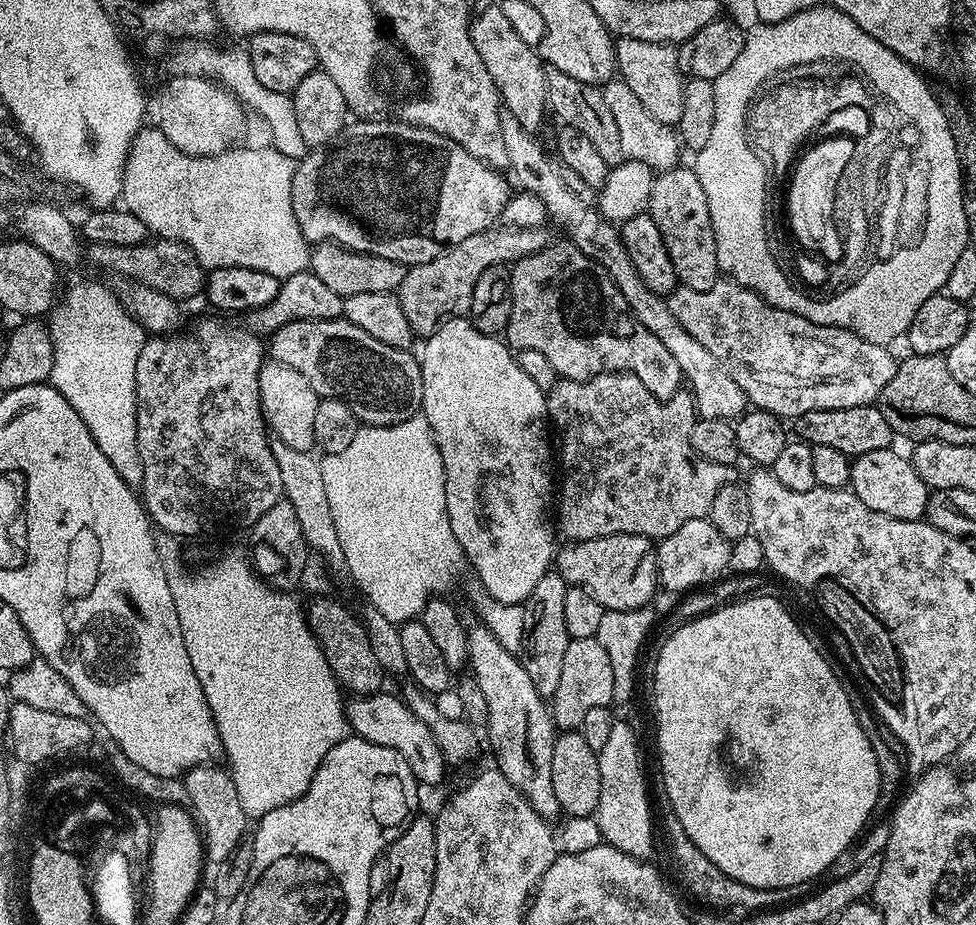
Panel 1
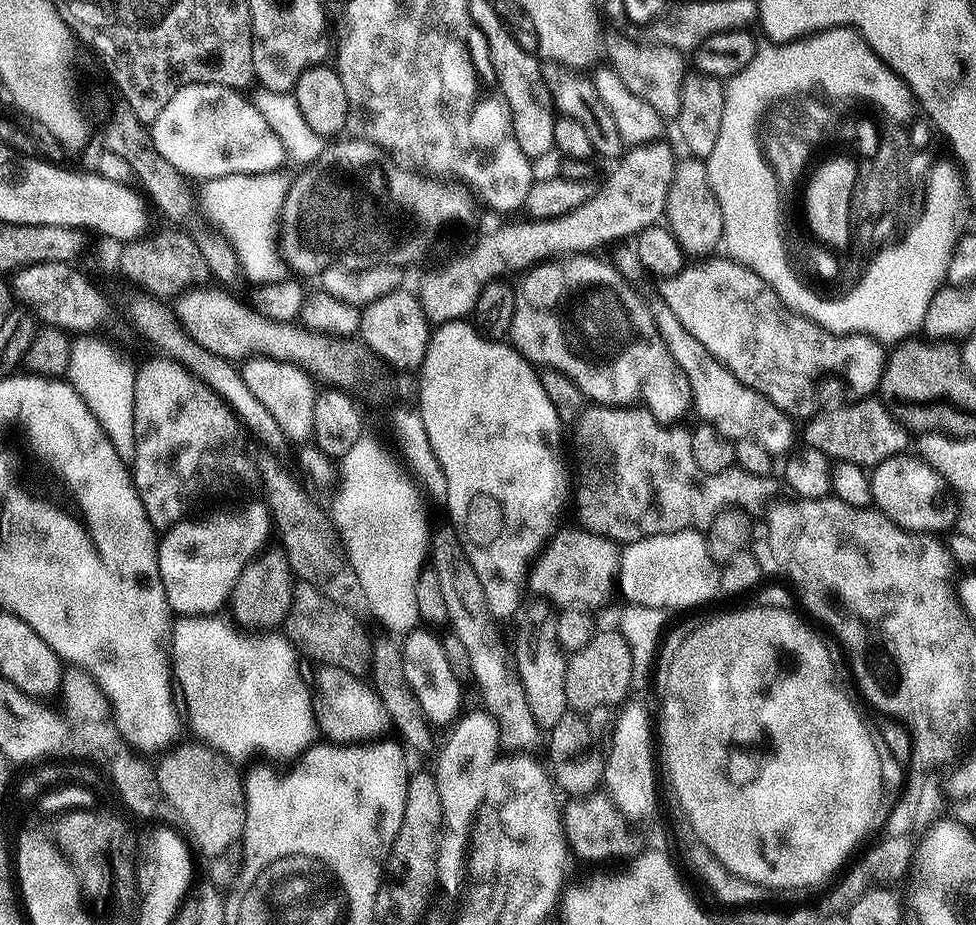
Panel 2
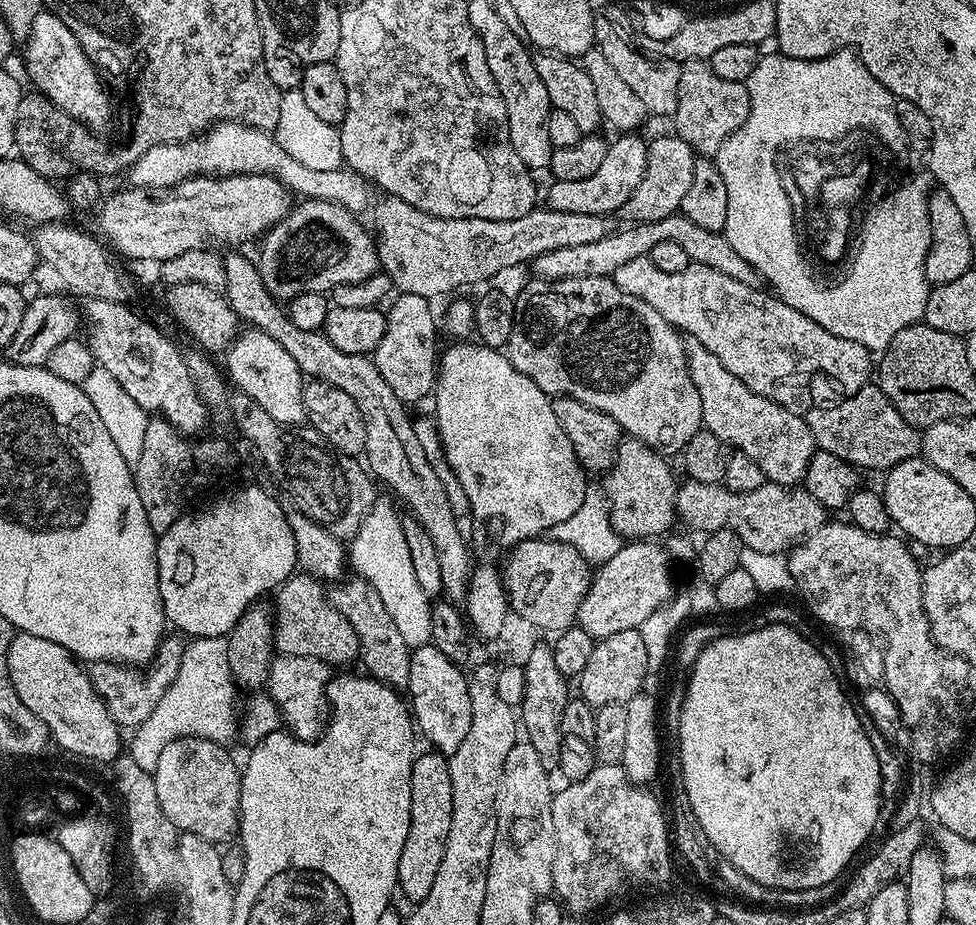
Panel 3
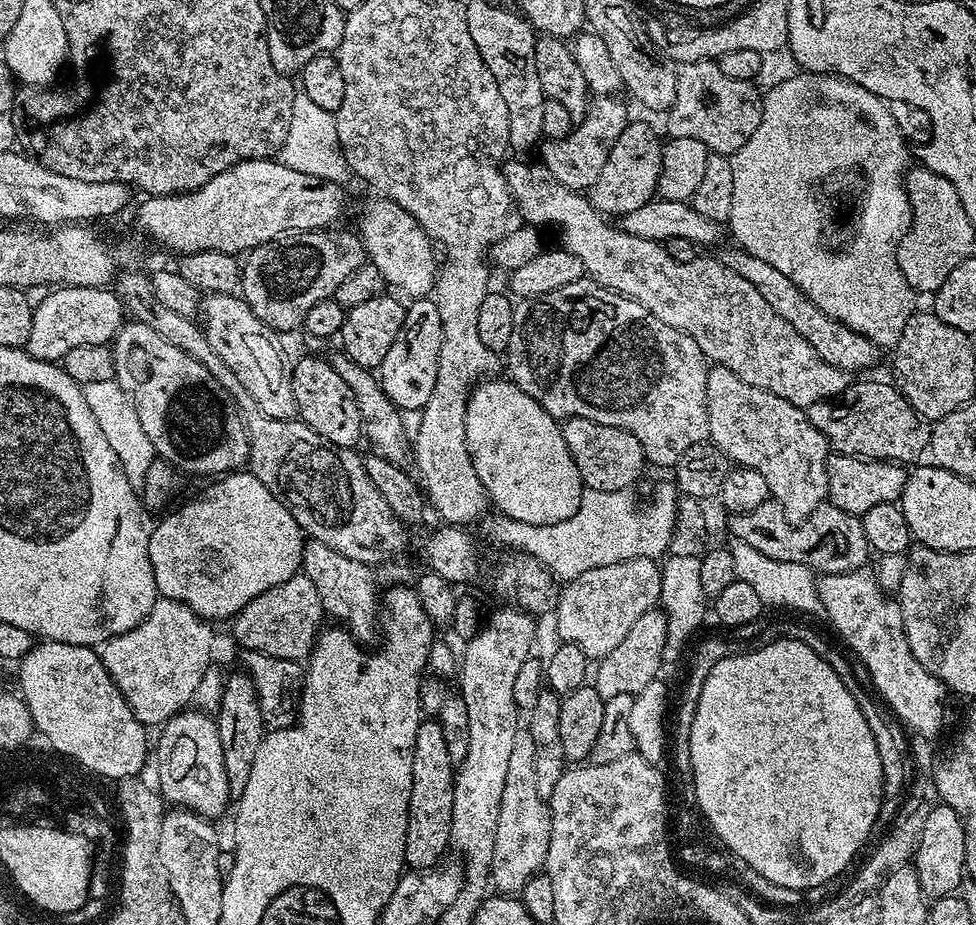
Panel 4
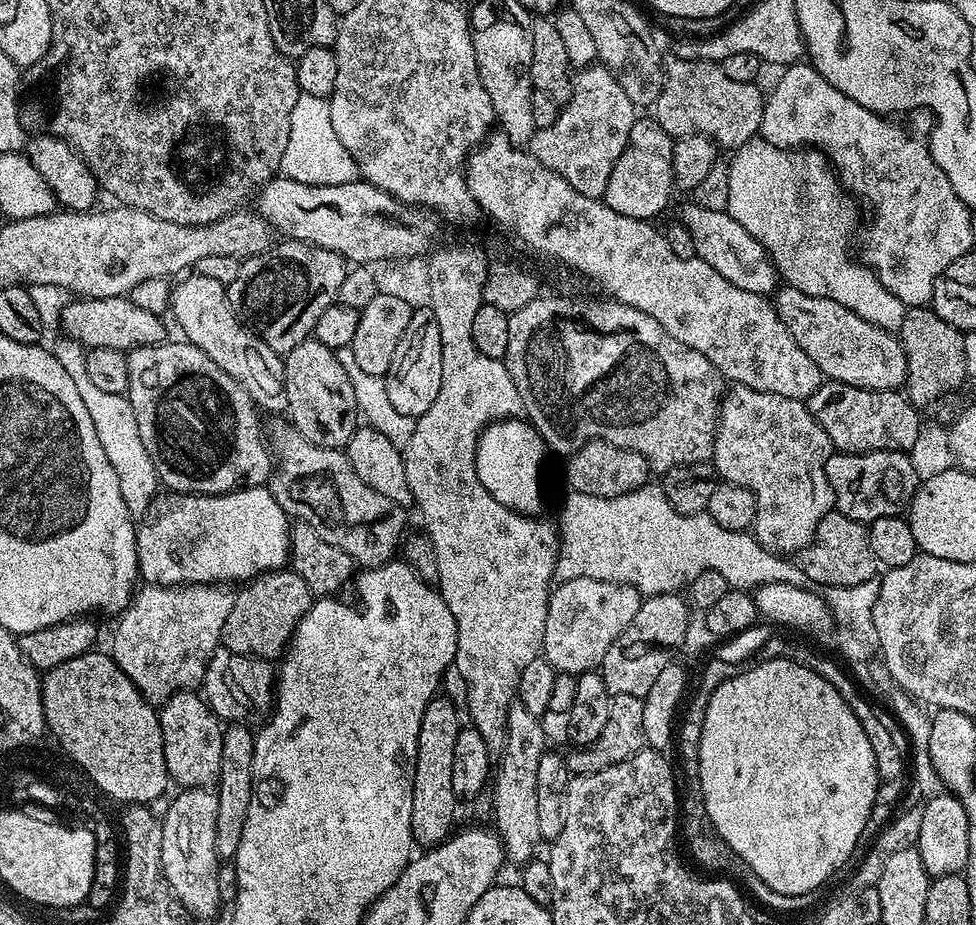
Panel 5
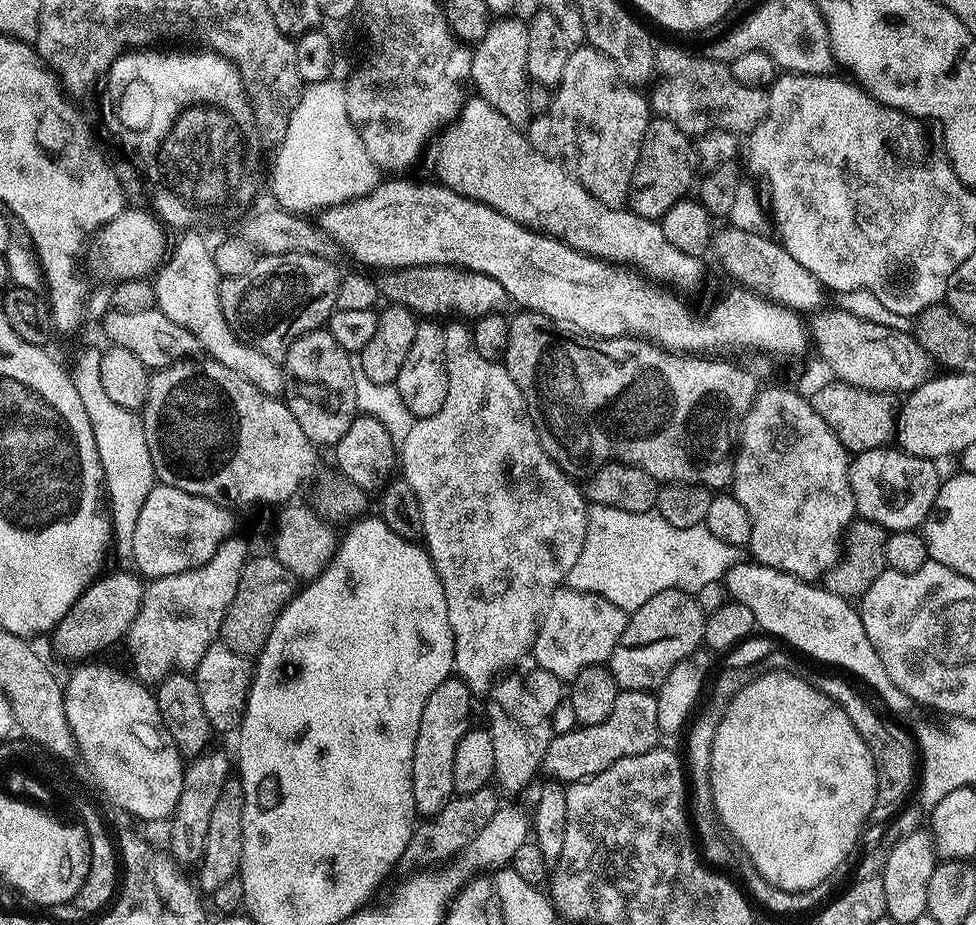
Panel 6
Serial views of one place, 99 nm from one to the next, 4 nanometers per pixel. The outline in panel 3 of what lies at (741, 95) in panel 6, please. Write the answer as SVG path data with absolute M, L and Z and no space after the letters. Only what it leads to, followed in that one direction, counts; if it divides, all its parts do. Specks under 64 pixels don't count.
M685 60L680 64L674 132L692 147L693 152L704 158L715 157L718 149L739 129L748 108L747 83L718 78L707 60Z

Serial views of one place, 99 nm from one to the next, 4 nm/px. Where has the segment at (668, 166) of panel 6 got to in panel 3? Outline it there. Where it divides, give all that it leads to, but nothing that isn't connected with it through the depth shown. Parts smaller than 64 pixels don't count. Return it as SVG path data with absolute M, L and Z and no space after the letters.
M620 134L609 143L606 159L598 166L598 174L578 178L578 182L552 180L548 188L547 207L566 214L594 214L607 217L618 208L623 209L634 194L648 161L648 140L640 134Z

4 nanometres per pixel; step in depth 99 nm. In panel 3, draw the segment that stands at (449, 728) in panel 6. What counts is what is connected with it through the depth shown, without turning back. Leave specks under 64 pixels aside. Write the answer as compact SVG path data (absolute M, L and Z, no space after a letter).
M435 750L421 751L414 763L410 774L410 830L406 838L406 846L402 846L402 858L398 858L398 874L396 882L399 891L411 902L419 902L430 894L430 886L434 886L434 874L438 874L444 847L450 836L450 822L452 821L452 807L454 794L450 786L450 770L448 756Z

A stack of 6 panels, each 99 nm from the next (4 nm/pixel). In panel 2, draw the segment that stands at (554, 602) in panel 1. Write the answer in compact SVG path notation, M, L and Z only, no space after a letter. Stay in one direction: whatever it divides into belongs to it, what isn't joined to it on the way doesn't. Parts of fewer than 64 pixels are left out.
M544 598L530 600L523 605L522 615L519 617L521 620L516 628L514 657L517 674L520 675L534 720L541 730L550 730L560 721L562 714L570 711L566 698L568 656L558 642L557 609Z

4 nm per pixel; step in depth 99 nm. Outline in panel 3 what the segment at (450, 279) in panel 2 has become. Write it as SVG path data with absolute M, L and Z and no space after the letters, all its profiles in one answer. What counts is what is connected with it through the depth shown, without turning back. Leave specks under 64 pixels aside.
M669 134L651 137L648 140L648 161L642 174L642 182L638 182L626 205L626 212L632 215L631 219L643 222L677 215L682 198L686 196L686 190L690 190L690 182L694 179L697 159L697 153L692 151L692 147L681 136Z

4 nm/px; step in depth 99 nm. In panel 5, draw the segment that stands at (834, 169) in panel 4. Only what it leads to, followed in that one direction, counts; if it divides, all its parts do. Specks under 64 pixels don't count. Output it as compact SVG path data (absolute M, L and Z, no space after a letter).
M762 138L749 140L735 149L733 156L736 157L728 164L730 202L726 210L734 218L734 222L741 224L749 234L758 238L758 242L762 242L768 257L776 263L776 271L782 277L783 283L793 284L798 290L814 294L818 298L842 302L842 306L846 306L846 310L854 310L858 318L866 318L866 322L895 333L902 326L906 306L882 286L876 273L867 264L852 264L848 247L851 246L852 235L856 232L858 204L851 195L842 191L840 177L836 175L828 157L816 148L808 151L785 150Z

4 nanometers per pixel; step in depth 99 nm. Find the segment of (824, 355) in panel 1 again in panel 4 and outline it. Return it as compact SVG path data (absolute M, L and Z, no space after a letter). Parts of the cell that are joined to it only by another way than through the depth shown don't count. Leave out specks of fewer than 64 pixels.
M524 158L516 159L520 160L509 159L502 171L521 221L528 226L553 224L560 228L559 243L565 251L574 254L578 262L582 262L587 279L595 280L603 288L621 292L634 302L646 306L646 310L650 310L654 318L662 318L666 326L674 326L674 330L694 338L705 360L726 366L726 370L734 370L734 374L738 374L742 382L750 382L750 386L758 386L778 398L786 398L786 402L794 406L807 410L814 402L838 397L847 390L849 373L838 366L830 366L830 362L822 362L822 358L814 354L814 346L810 346L810 342L806 342L806 338L802 338L802 334L798 334L798 330L794 330L794 326L790 326L786 318L774 314L774 310L770 310L770 306L763 300L762 294L758 294L758 290L754 290L754 286L750 286L750 282L746 282L742 274L734 274L734 270L727 268L723 259L697 258L690 262L674 262L674 258L666 254L661 241L634 238L626 234L597 212L596 207L588 201L587 195L569 192L543 164L527 164Z

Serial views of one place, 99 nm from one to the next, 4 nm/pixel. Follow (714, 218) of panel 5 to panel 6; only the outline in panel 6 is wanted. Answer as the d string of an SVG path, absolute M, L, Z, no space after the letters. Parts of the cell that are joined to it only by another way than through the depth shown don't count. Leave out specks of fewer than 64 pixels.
M725 226L720 233L717 231L713 235L710 252L713 257L716 255L725 274L736 279L735 283L739 287L747 288L765 300L772 300L793 312L808 314L819 309L822 304L820 299L826 295L820 281L814 278L814 274L810 274L810 270L806 270L806 266L802 266L802 262L790 258L783 244L773 237L772 240L768 234Z

